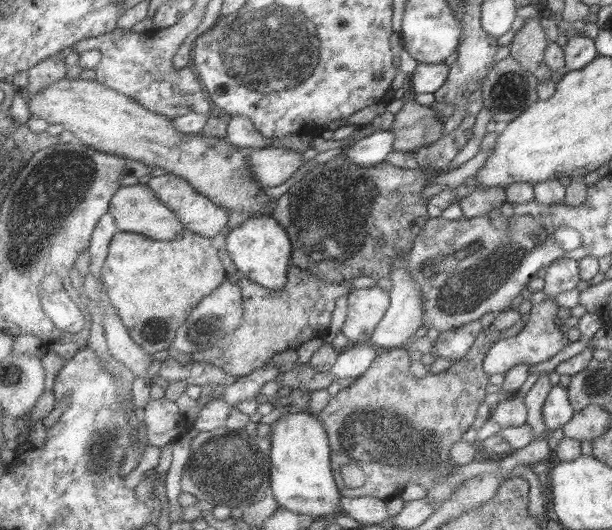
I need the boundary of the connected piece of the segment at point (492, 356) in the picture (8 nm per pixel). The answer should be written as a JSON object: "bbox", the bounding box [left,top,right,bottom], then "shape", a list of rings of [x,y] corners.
{"bbox":[482,304,569,376],"shape":[[[540,304],[532,306],[530,310],[530,320],[525,324],[523,329],[515,336],[508,339],[499,339],[494,343],[486,353],[482,363],[482,370],[488,376],[494,374],[504,375],[517,364],[527,366],[535,365],[540,362],[549,360],[557,354],[563,347],[569,344],[566,334],[561,330],[559,321],[556,320],[555,310],[558,306],[555,304]]]}

